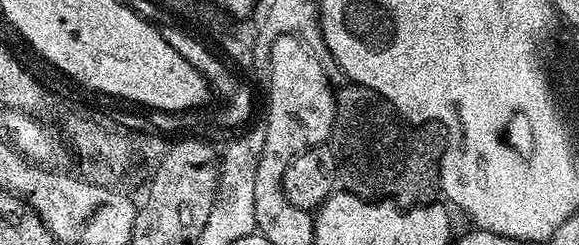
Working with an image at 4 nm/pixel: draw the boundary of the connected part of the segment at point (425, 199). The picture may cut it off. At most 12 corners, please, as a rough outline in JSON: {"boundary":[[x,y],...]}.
{"boundary":[[377,91],[335,93],[371,149],[338,184],[369,201],[430,205],[445,133]]}

